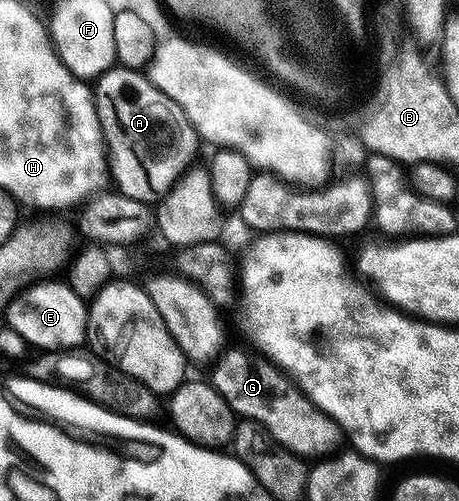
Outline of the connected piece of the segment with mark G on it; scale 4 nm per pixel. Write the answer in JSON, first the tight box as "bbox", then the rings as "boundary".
{"bbox":[212,348,344,460],"boundary":[[[233,348],[227,349],[213,367],[212,384],[220,396],[228,400],[235,415],[239,419],[263,426],[281,446],[288,448],[288,452],[297,458],[321,460],[339,453],[344,446],[340,424],[311,404],[303,390],[298,389],[277,366],[250,354]]]}

